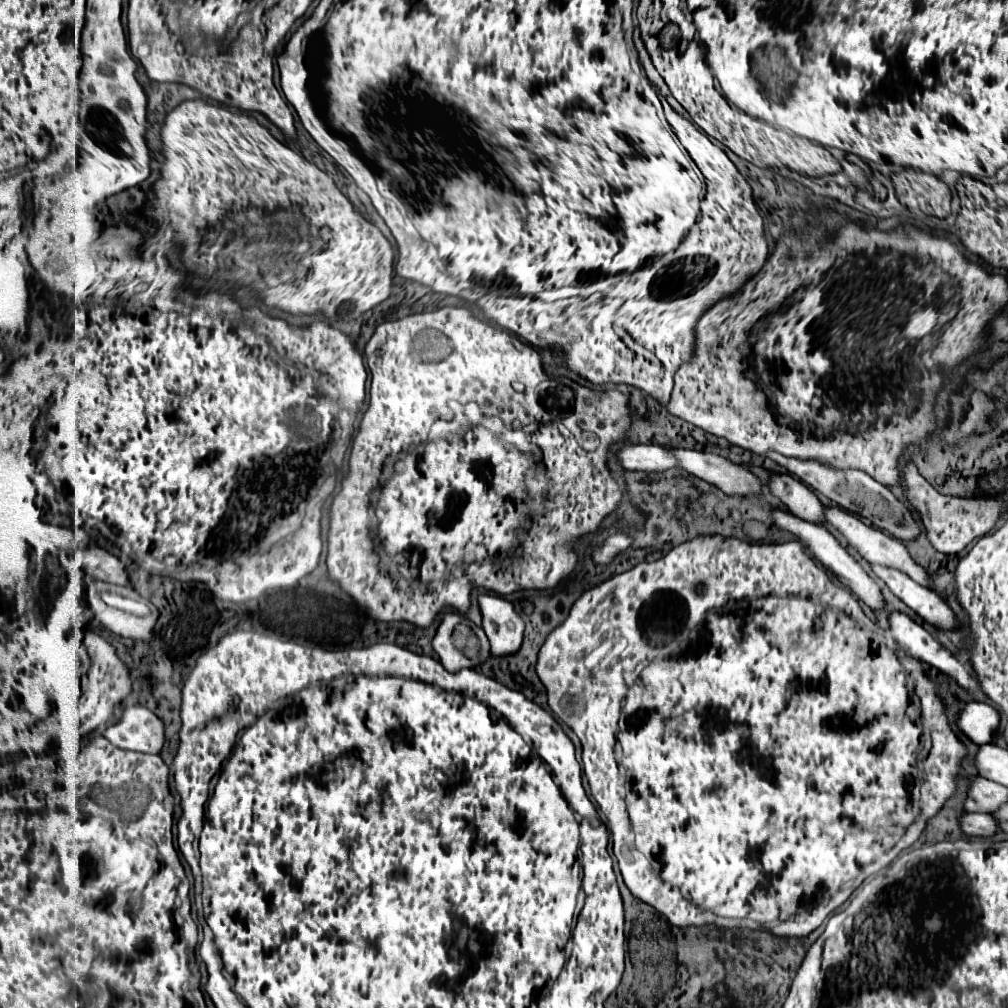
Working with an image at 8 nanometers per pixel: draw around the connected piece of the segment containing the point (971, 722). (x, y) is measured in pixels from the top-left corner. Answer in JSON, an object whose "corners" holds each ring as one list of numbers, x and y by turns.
{"corners":[[978,701,964,703,956,719,956,727,976,745,992,743,998,723,1000,723,1000,713,992,705]]}

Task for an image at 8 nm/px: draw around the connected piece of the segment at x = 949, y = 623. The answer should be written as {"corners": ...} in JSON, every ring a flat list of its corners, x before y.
{"corners":[[872,565,872,571,878,579,882,579,888,585,888,589,898,599,902,599,910,609,914,609,922,619,934,623,940,629,954,629,958,625,952,609,932,589,918,585,898,569]]}

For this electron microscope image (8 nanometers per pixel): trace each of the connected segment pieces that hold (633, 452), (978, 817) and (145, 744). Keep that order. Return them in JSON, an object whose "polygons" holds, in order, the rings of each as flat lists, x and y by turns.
{"polygons":[[[624,443,618,451,618,461,630,471,666,471,676,467,676,459,660,445,630,445]],[[962,813,958,817,958,823,966,835,988,837,988,835,994,835,998,831,994,817,990,817,986,813]],[[130,705,122,711,118,723,104,731,104,737,112,745,138,753,160,753,164,745,164,725,162,721,142,705]]]}

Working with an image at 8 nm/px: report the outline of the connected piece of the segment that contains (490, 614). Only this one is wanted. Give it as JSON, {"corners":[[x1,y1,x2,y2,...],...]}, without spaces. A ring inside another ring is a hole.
{"corners":[[480,593,478,605,482,613,482,629,488,635,492,655,510,655,518,651,524,635,524,623,512,603,490,593]]}

